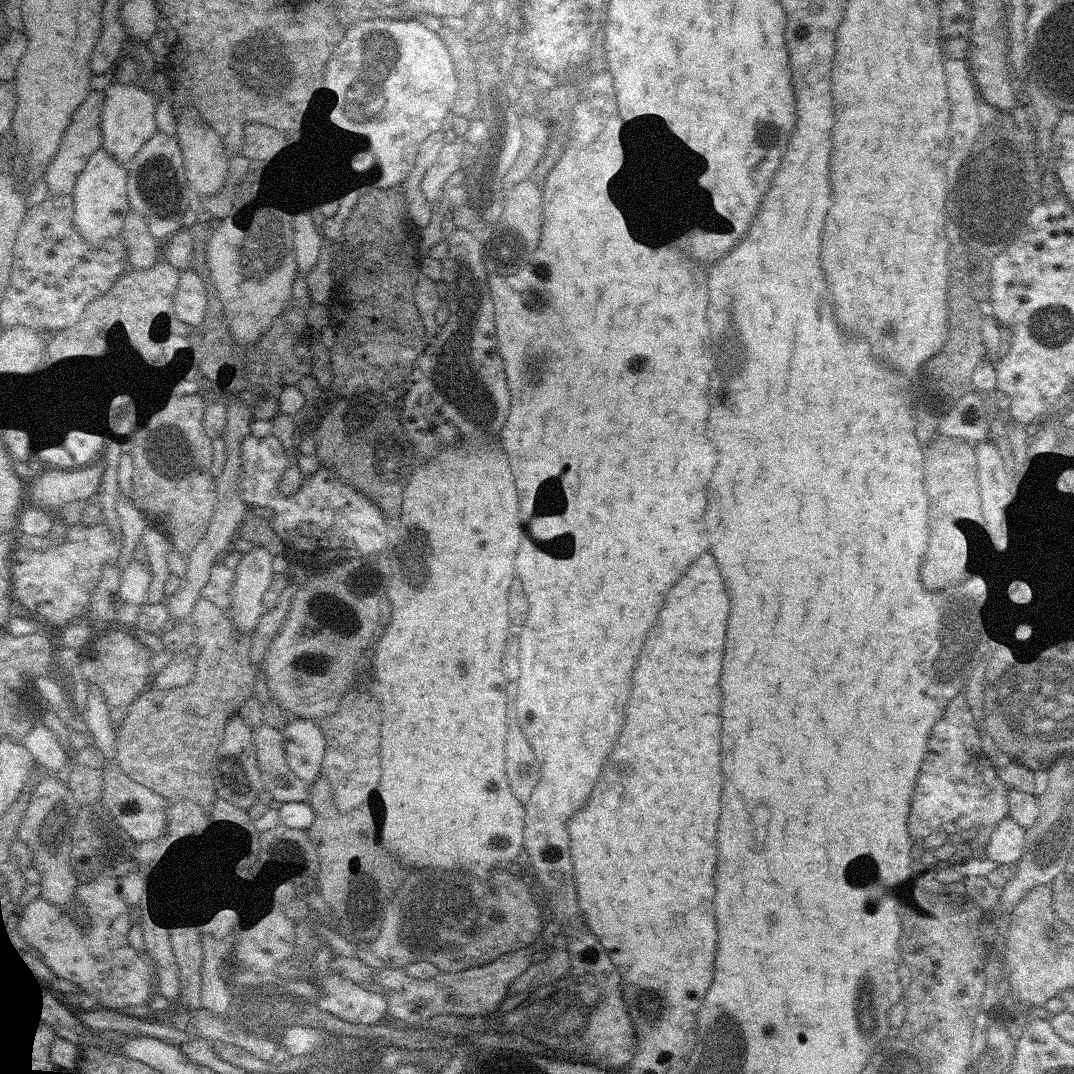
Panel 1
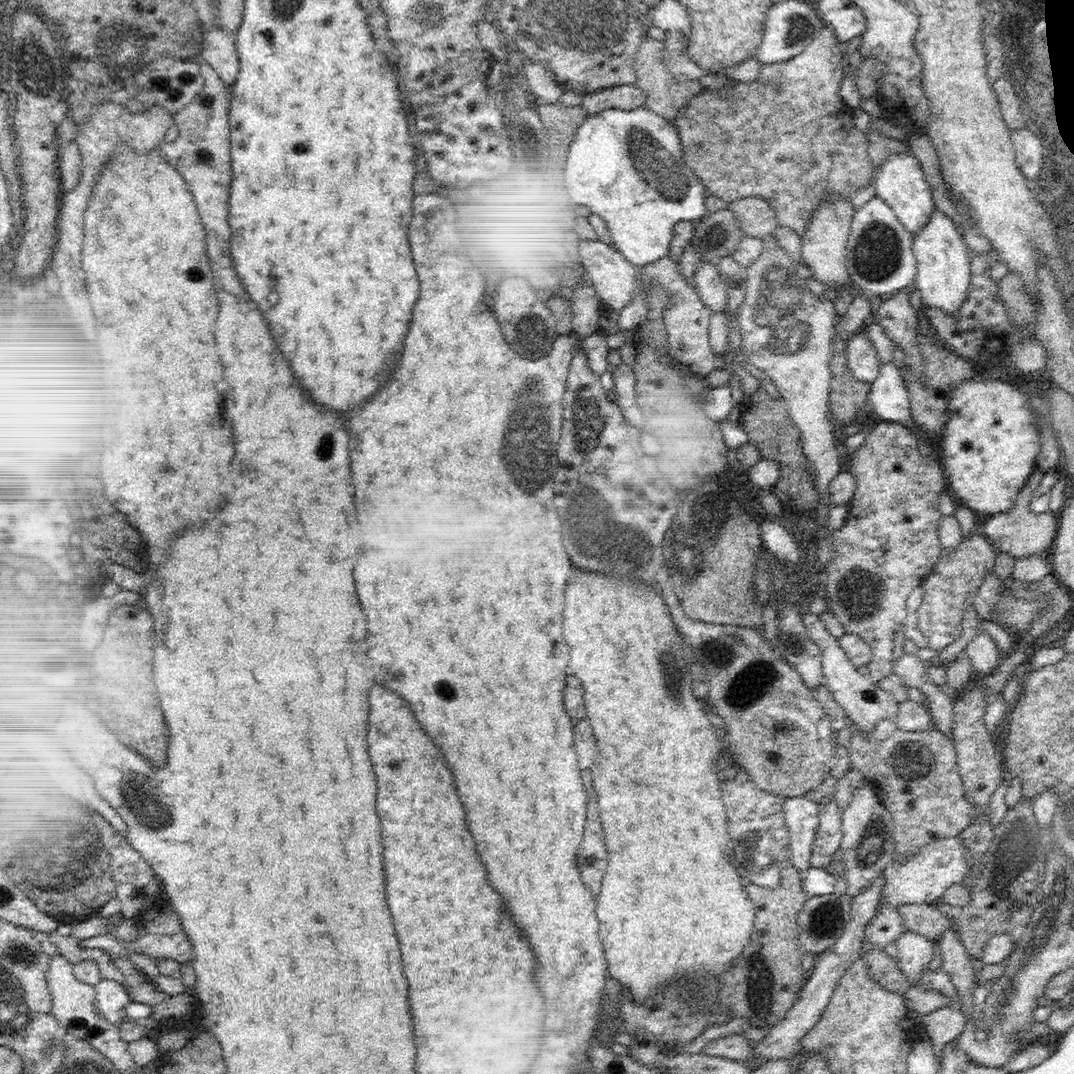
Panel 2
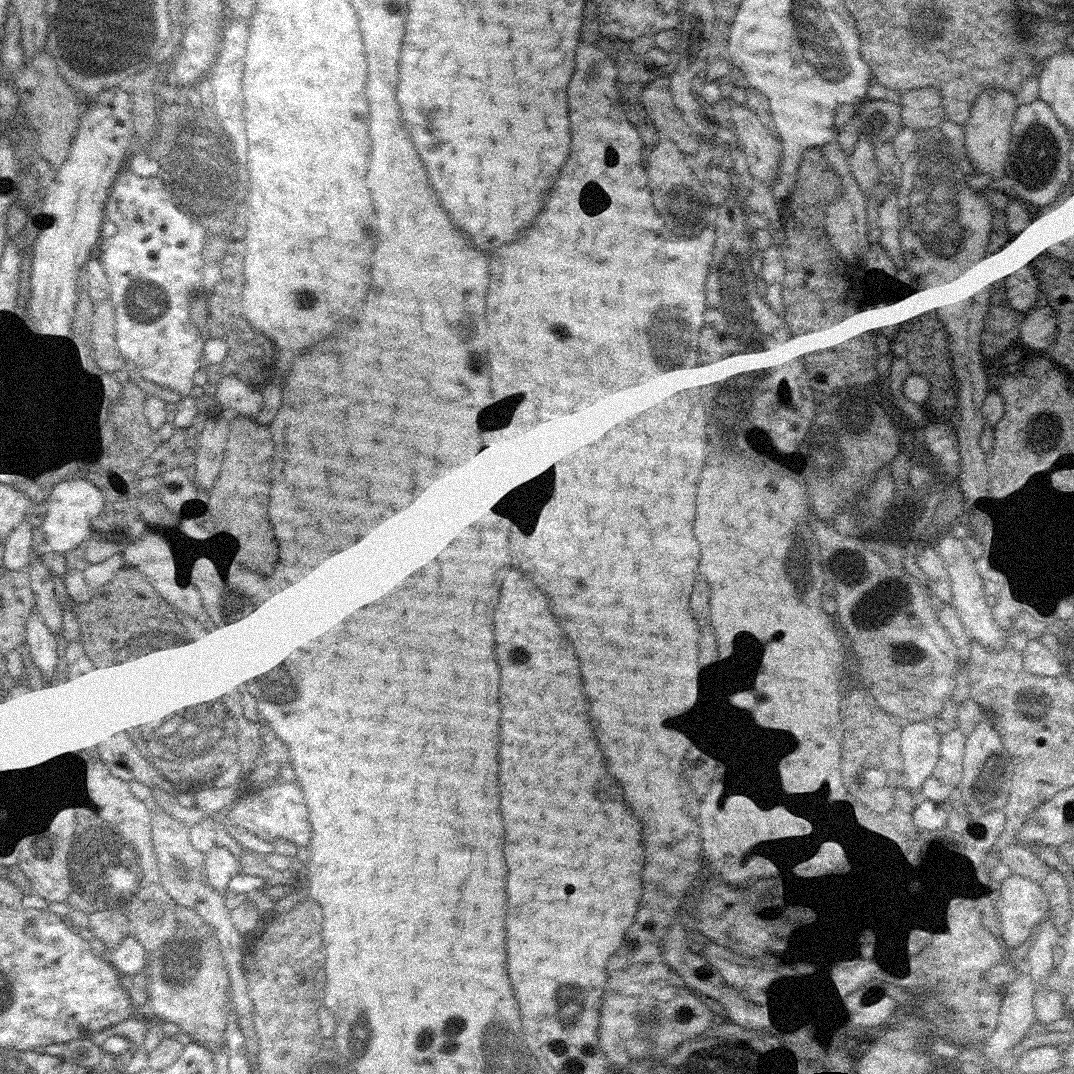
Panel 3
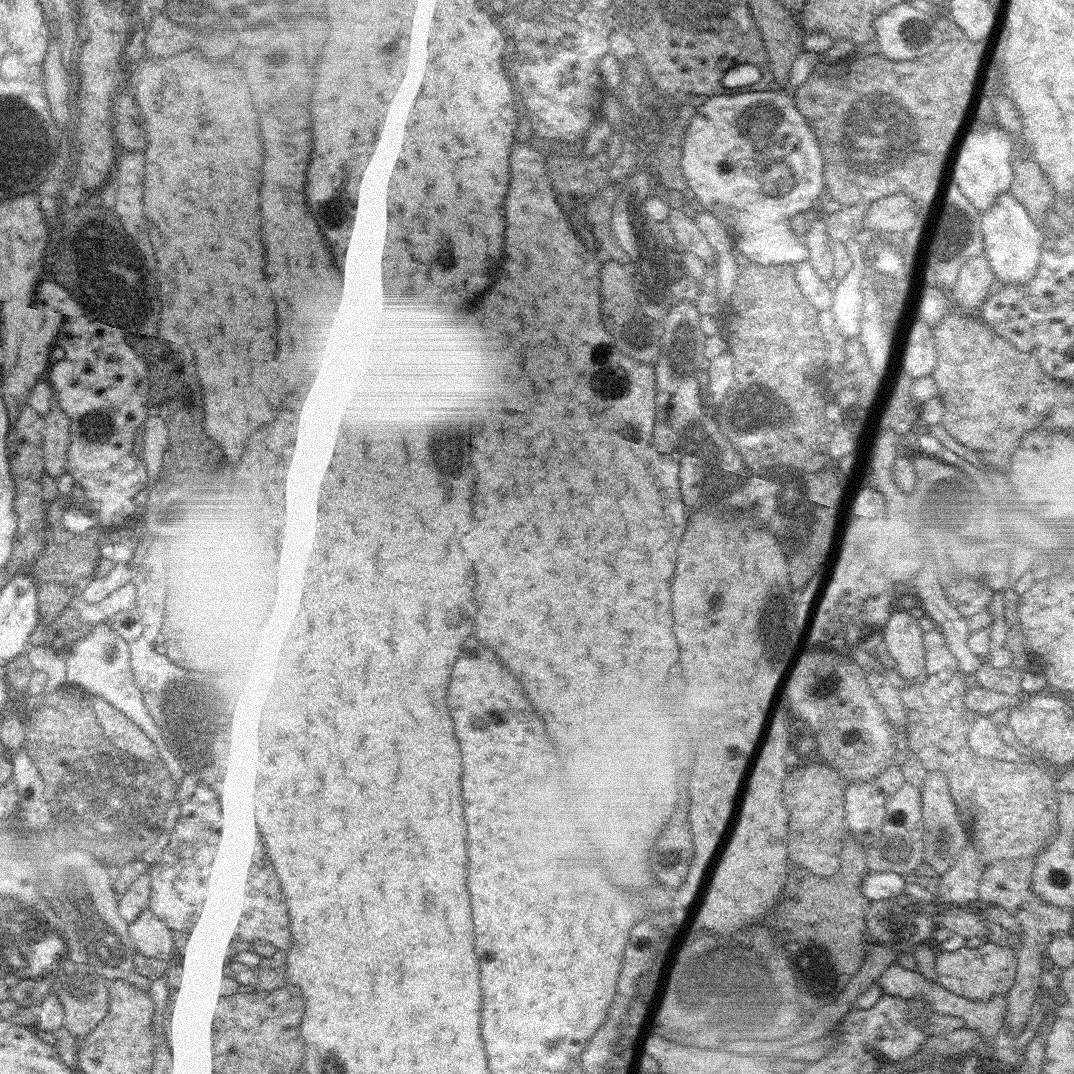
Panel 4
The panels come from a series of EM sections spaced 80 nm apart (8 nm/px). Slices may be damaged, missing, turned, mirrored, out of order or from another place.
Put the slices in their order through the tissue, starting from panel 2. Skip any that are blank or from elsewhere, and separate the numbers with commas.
2, 3, 1, 4

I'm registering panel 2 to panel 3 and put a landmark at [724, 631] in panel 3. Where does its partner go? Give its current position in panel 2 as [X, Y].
[600, 726]

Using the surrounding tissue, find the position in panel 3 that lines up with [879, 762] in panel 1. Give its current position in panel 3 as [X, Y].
[346, 772]

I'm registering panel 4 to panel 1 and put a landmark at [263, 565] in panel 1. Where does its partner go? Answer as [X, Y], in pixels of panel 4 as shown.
[889, 633]

